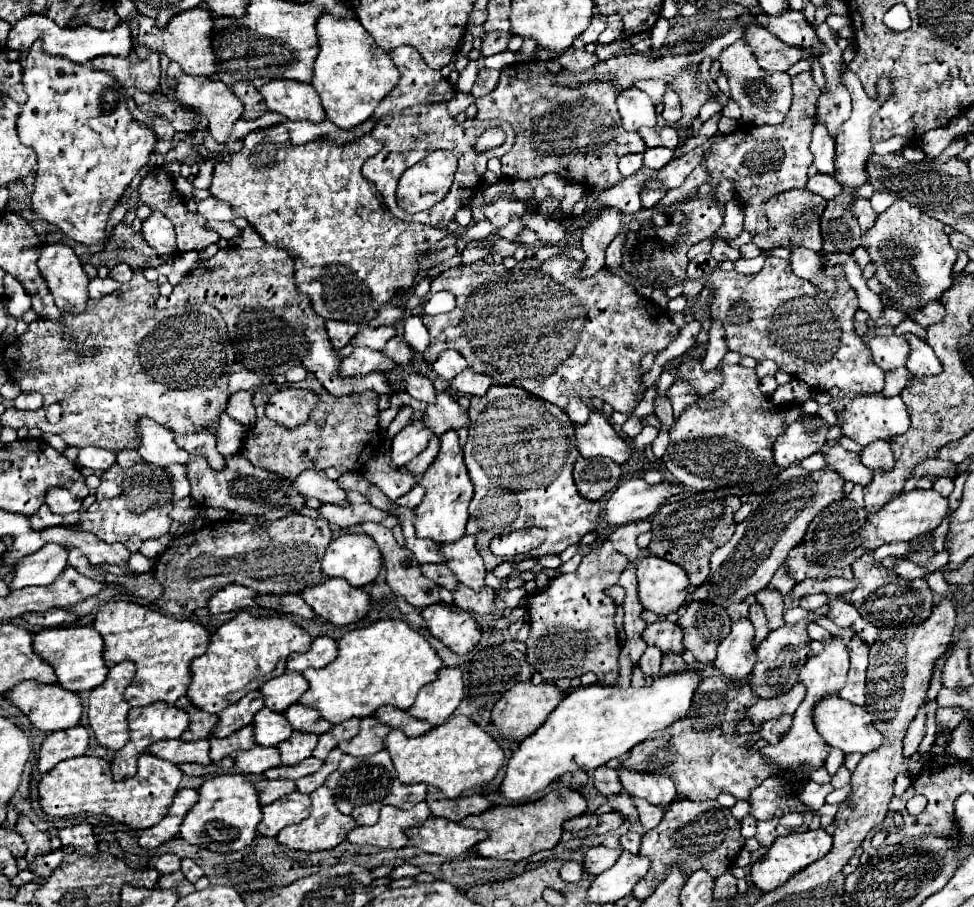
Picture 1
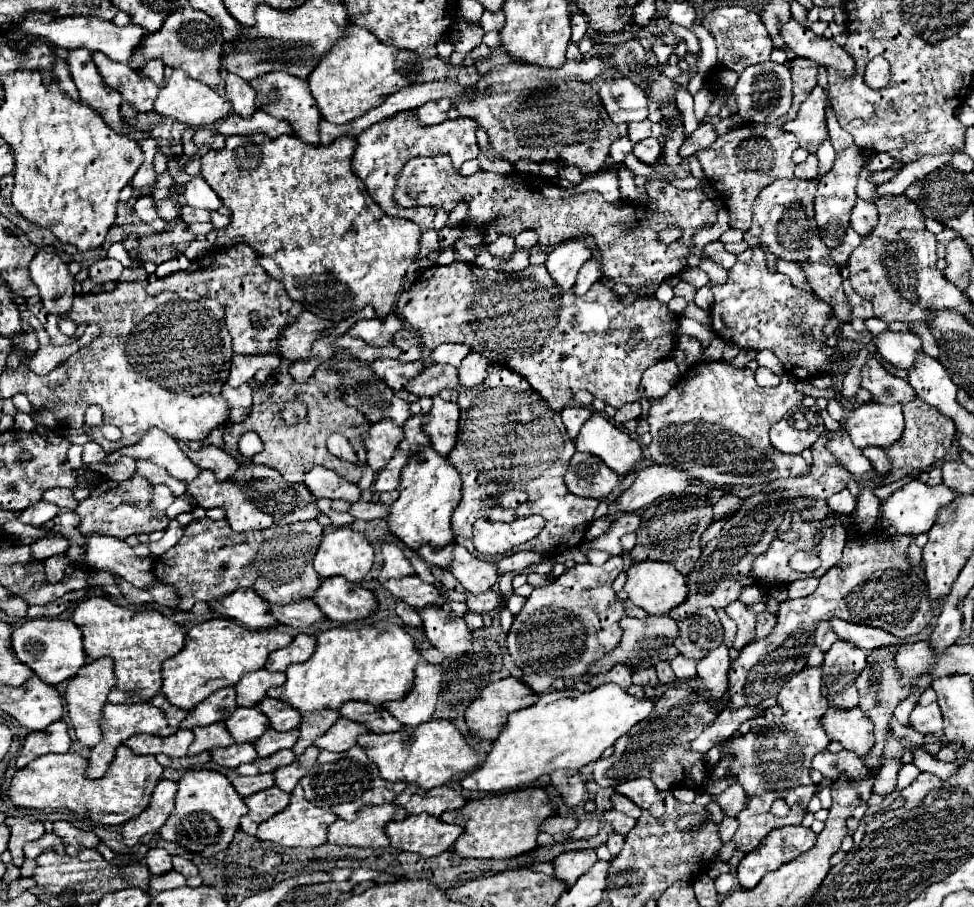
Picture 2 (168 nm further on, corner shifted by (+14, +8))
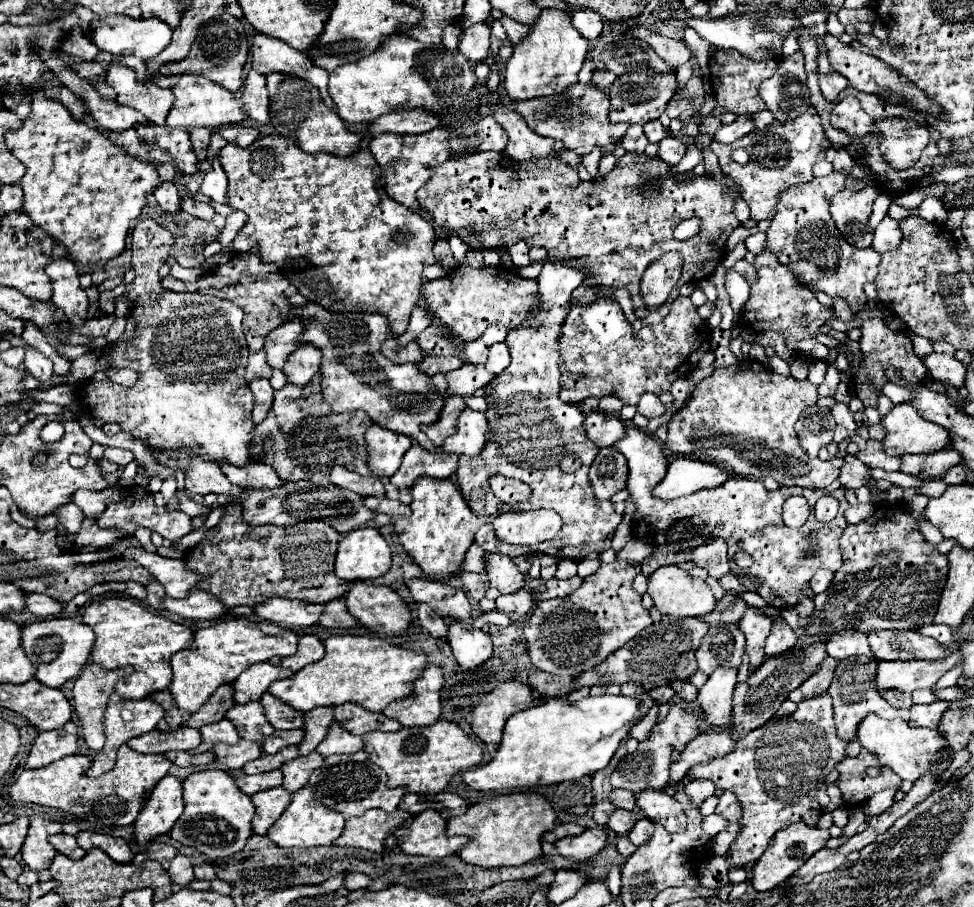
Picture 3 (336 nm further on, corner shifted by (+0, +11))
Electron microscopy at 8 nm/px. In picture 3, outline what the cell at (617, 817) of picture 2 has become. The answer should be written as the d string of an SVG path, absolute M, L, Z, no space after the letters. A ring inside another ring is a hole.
M644 817L644 819L640 819L640 821L630 829L628 839L638 847L638 845L642 845L642 843L646 843L646 841L650 839L652 831L654 831L654 823L650 823L650 821Z

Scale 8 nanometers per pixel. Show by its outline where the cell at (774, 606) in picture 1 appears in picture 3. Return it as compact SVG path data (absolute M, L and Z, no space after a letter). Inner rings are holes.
M784 619L774 621L772 631L766 639L766 655L768 657L780 655L780 653L792 649L794 645L796 645L796 633L790 629L790 625Z

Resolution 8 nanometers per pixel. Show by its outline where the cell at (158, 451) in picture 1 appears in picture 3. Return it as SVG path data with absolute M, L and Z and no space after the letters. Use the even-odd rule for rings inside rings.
M192 455L188 459L186 489L192 493L200 493L200 495L216 493L216 495L238 497L242 493L242 487L232 485L214 461L204 461L198 455Z

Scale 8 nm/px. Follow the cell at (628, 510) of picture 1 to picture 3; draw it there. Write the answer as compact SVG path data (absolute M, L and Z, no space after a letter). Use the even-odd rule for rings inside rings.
M678 457L678 459L670 461L664 479L654 487L652 495L658 499L672 501L672 499L692 495L694 491L700 491L704 487L706 489L718 487L728 477L730 477L730 473L726 469L720 469L710 463Z

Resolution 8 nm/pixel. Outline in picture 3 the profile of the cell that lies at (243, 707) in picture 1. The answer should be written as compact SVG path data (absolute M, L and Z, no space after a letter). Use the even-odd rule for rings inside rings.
M222 685L220 689L216 689L216 693L212 693L212 697L188 721L184 721L184 725L200 729L204 725L210 725L214 721L224 719L226 711L230 707L234 707L234 687Z

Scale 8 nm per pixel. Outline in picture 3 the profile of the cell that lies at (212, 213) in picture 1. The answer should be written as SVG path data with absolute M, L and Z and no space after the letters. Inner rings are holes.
M214 161L212 171L204 175L204 181L200 185L200 193L204 193L212 203L226 203L226 189L228 189L228 181L226 181L226 173L220 167L218 161Z

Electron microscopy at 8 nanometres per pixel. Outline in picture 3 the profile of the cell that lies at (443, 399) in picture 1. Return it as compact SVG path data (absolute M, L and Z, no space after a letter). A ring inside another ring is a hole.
M462 409L456 419L456 433L450 435L442 451L458 455L478 455L486 443L486 417L474 409Z

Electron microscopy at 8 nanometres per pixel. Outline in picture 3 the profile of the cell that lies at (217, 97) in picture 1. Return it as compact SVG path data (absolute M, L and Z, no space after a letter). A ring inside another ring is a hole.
M182 75L180 81L172 87L172 91L176 95L176 101L168 113L168 127L220 129L224 125L236 125L246 117L238 97L232 91L216 85L214 81L208 81L204 75Z

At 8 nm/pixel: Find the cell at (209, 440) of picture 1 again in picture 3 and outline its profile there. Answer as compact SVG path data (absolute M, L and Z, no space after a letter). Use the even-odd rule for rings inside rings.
M226 461L220 463L220 469L224 471L224 475L240 487L248 487L248 489L274 489L278 485L282 485L282 479L276 475L276 471L266 465L266 463L258 463L258 461L250 461L248 465L236 467L236 465L228 465Z

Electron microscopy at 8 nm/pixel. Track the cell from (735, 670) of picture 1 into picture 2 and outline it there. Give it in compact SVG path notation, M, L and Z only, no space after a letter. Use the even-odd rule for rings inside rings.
M722 644L718 650L710 652L706 658L698 660L698 678L700 684L710 692L712 700L720 700L728 690L728 648Z

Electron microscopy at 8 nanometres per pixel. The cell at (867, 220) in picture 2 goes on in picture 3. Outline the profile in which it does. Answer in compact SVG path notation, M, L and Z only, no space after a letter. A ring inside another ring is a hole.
M886 215L886 217L880 221L880 225L876 227L876 231L874 231L872 247L874 247L878 253L884 253L884 251L896 249L896 245L900 245L900 241L902 241L902 231L900 231L900 227L898 227L898 221Z

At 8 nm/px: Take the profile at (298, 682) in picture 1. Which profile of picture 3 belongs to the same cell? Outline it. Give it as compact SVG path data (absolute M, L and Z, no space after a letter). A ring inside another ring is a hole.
M256 663L246 669L232 685L234 685L234 701L236 703L250 703L260 701L260 697L268 691L268 687L278 681L292 677L294 673L284 667L276 667L270 663Z

